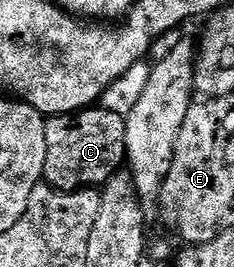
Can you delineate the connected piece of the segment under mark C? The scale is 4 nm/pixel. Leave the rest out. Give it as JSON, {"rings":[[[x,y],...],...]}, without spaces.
{"rings":[[[88,107],[78,113],[60,113],[46,118],[43,181],[54,189],[70,191],[102,187],[126,162],[124,114],[99,108]]]}

